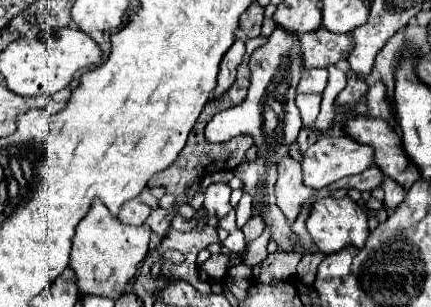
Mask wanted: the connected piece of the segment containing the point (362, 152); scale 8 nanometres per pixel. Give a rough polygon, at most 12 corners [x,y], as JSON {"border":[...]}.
{"border":[[323,135],[303,155],[303,183],[323,189],[373,165],[373,149]]}

